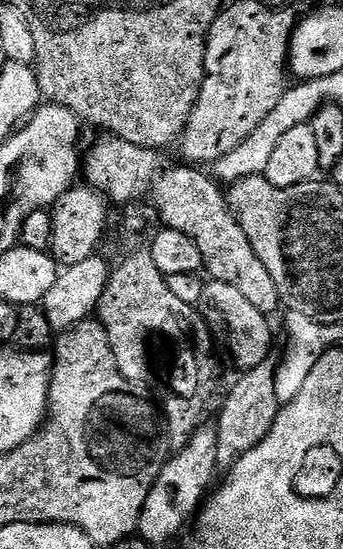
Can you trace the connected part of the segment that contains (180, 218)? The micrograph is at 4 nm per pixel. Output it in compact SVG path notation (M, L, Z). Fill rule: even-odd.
M102 136L87 154L85 151L85 185L106 195L114 204L150 198L151 204L158 209L158 218L162 221L159 223L165 229L182 232L196 244L202 257L202 270L210 273L213 281L237 288L255 308L260 308L262 314L274 316L282 306L282 297L276 292L276 283L268 268L264 268L260 256L252 252L244 230L234 219L223 187L209 173L201 174L197 165L170 166L166 156L157 150L128 144L123 138Z

